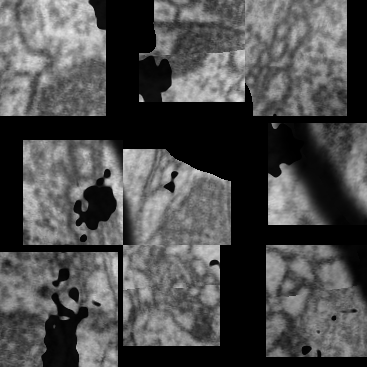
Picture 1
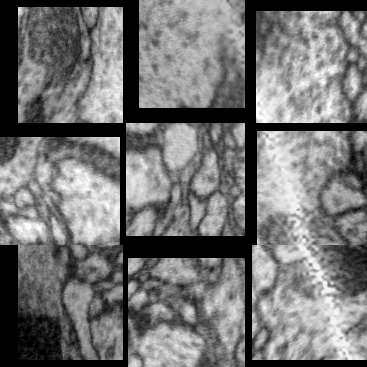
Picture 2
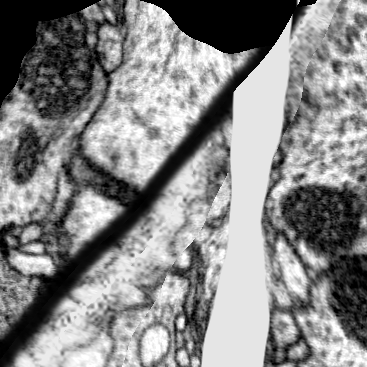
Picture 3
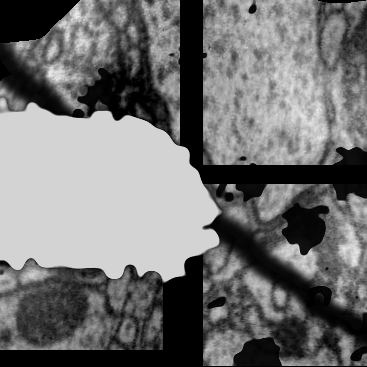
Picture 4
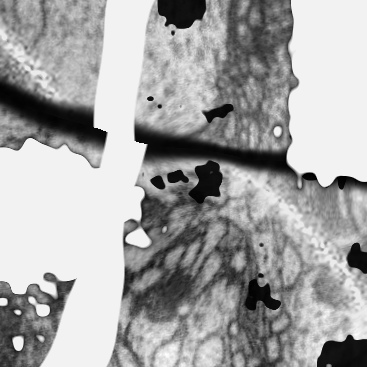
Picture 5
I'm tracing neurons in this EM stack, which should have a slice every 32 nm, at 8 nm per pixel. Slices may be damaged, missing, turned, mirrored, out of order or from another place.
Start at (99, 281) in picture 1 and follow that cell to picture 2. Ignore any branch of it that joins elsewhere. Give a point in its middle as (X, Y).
(205, 182)

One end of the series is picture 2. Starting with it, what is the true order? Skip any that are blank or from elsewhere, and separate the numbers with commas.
2, 3, 5, 4, 1

